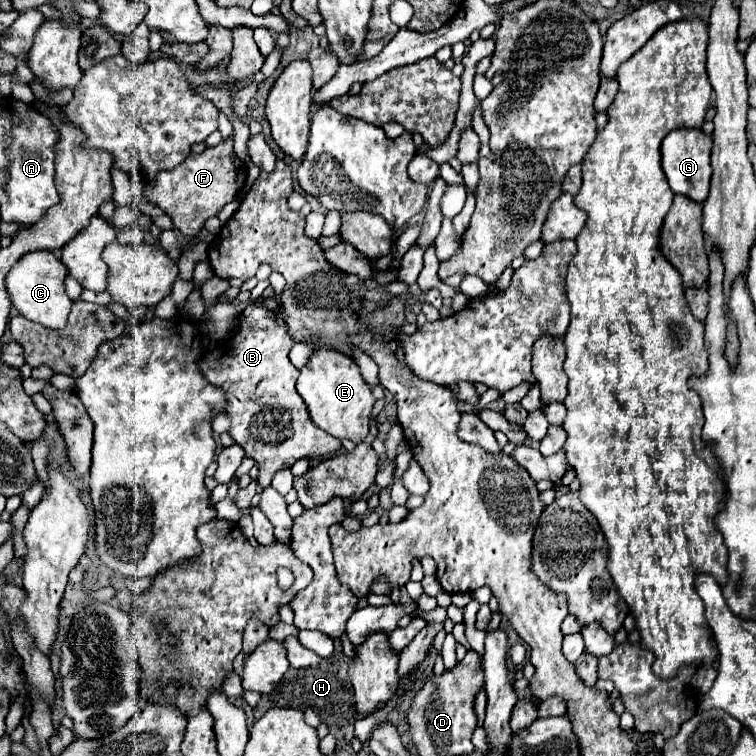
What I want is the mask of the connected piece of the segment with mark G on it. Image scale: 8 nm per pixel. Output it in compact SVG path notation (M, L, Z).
M698 128L672 130L662 140L662 150L660 150L662 152L662 170L668 178L668 184L674 194L684 194L694 202L704 202L708 198L710 178L712 178L710 148L712 148L712 138L706 136Z

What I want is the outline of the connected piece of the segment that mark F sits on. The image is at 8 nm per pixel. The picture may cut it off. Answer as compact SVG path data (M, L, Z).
M228 136L218 146L206 148L200 154L190 154L176 170L160 172L156 176L156 190L154 190L154 204L160 206L170 218L174 228L182 232L182 236L192 244L188 250L182 252L178 260L180 278L192 280L194 266L198 262L208 260L208 242L198 240L204 228L204 222L216 216L228 202L236 200L236 194L242 190L246 182L246 164L234 152L234 136Z

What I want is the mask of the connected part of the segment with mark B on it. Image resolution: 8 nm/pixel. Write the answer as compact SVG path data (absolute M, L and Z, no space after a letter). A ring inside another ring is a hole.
M248 302L240 314L238 330L220 342L220 346L206 352L200 362L208 382L228 392L228 434L244 448L246 456L258 462L258 484L262 488L270 484L276 470L292 466L300 458L330 458L342 448L338 438L314 426L304 400L296 392L300 370L288 358L292 346L294 340L288 334L288 326L274 308L264 302Z

